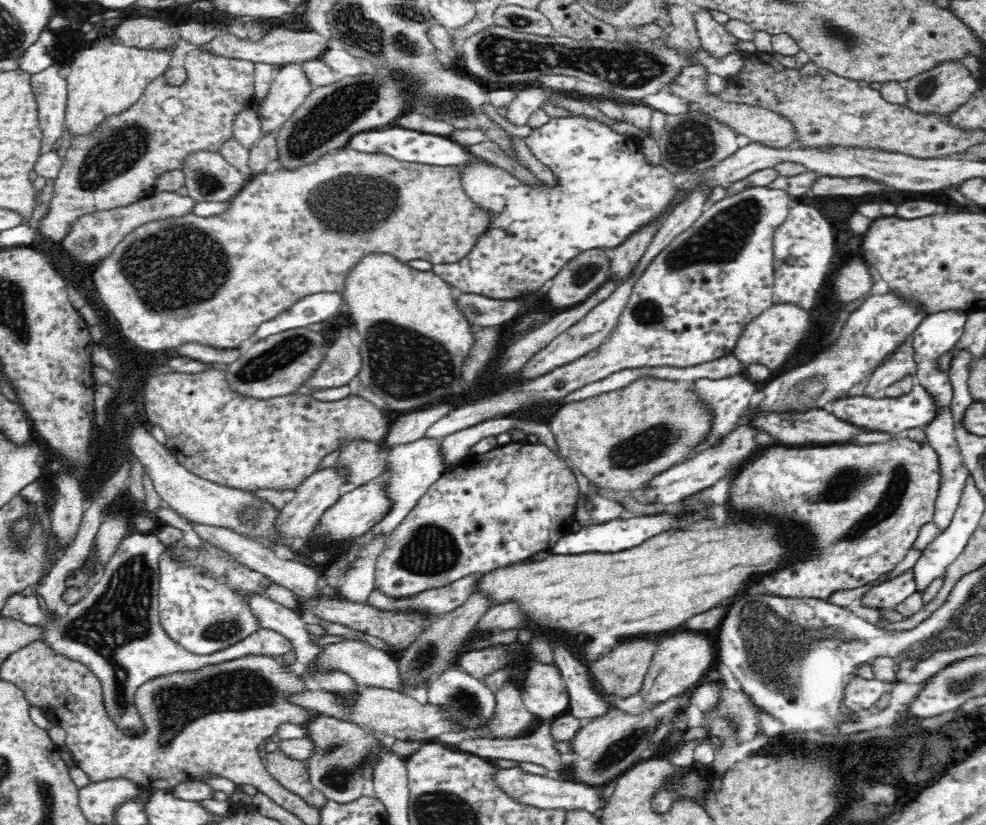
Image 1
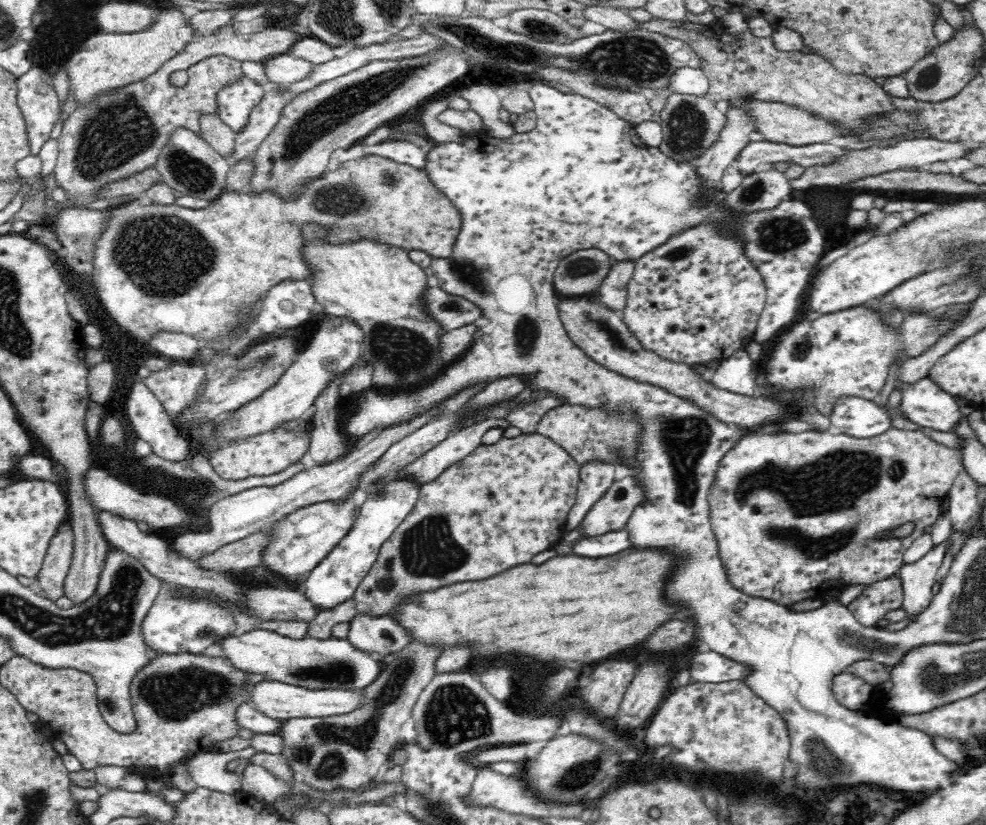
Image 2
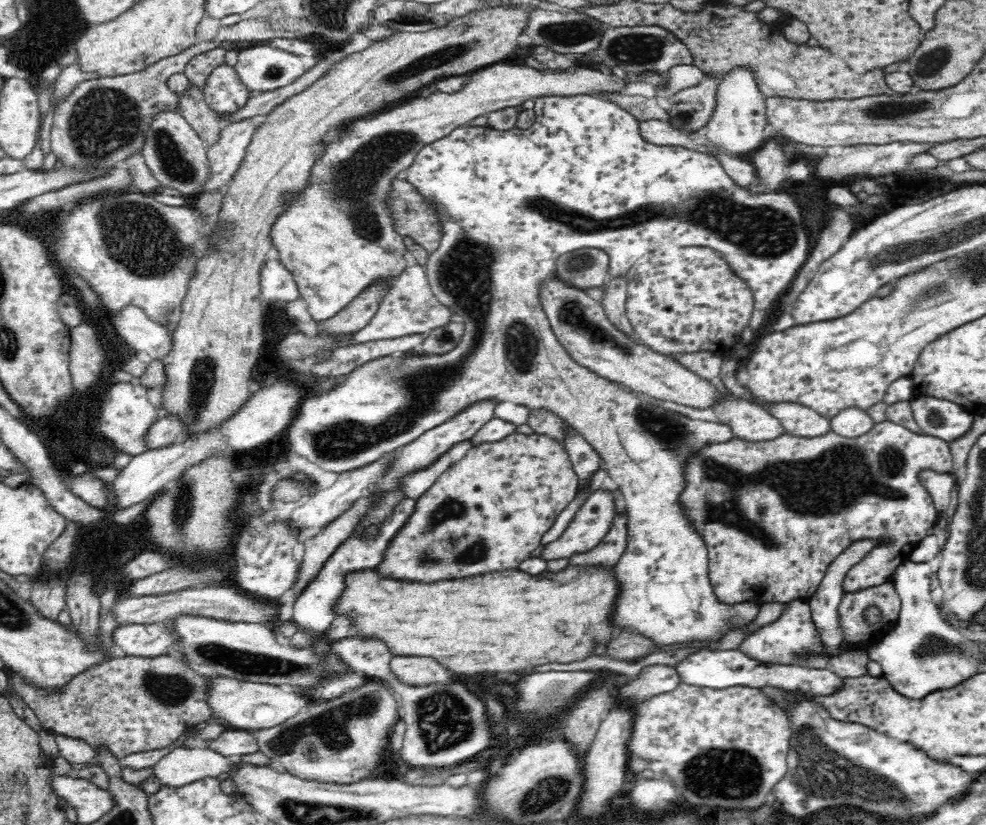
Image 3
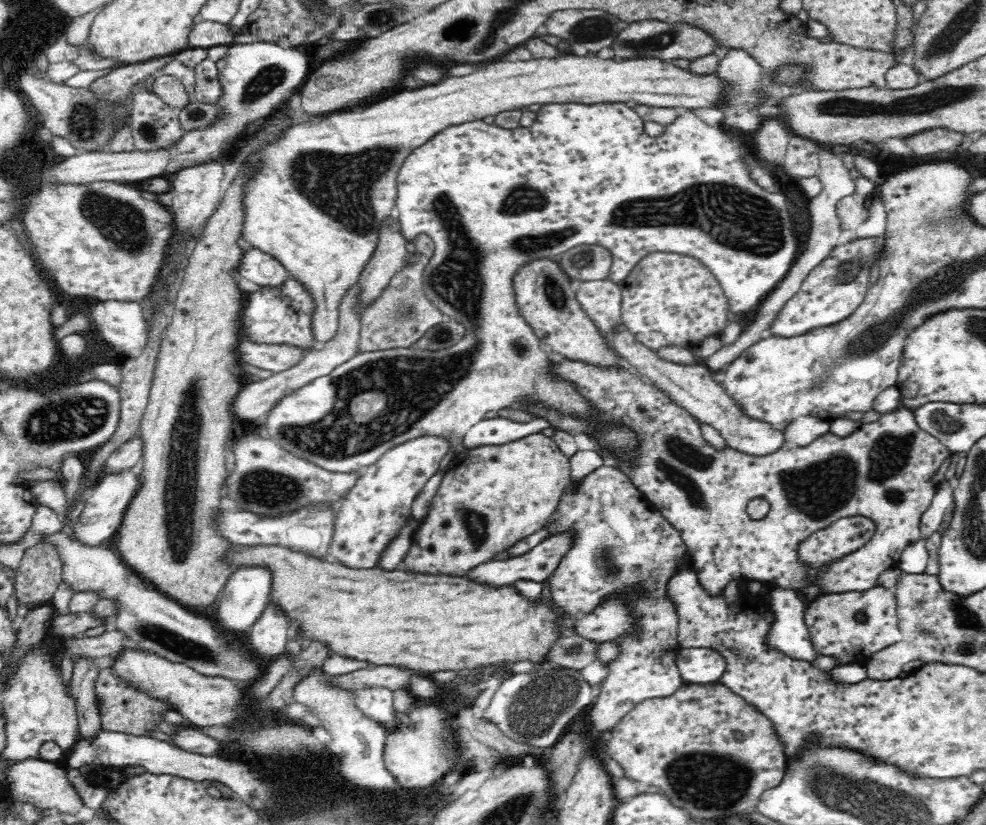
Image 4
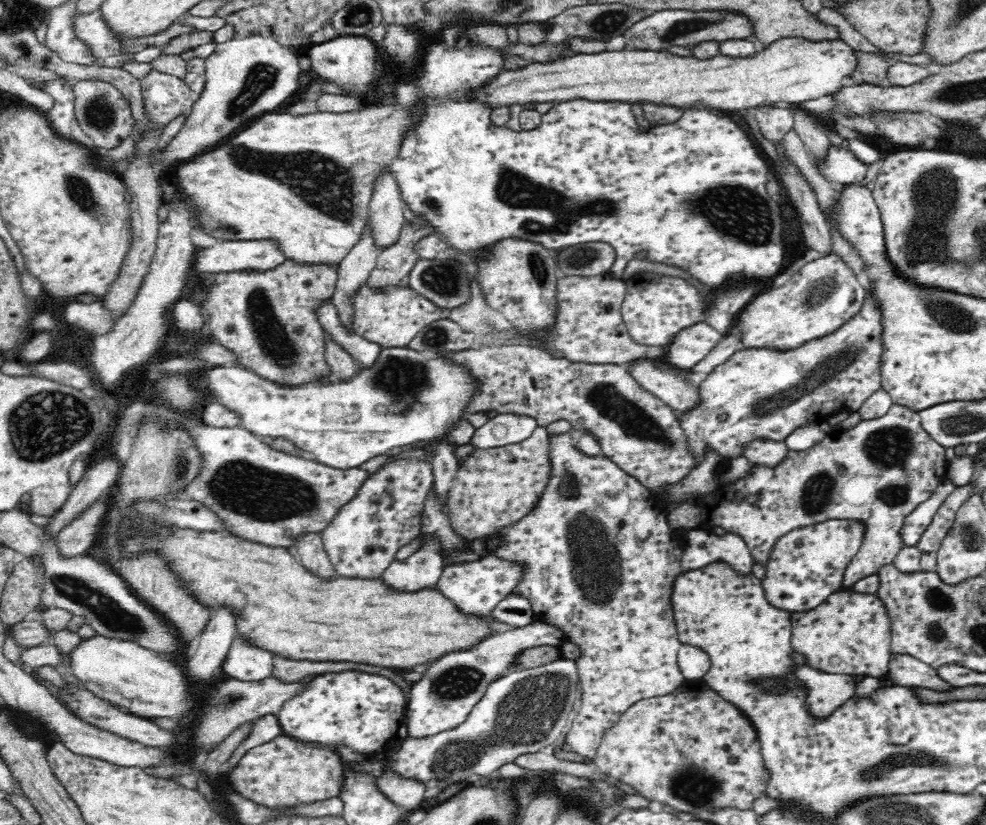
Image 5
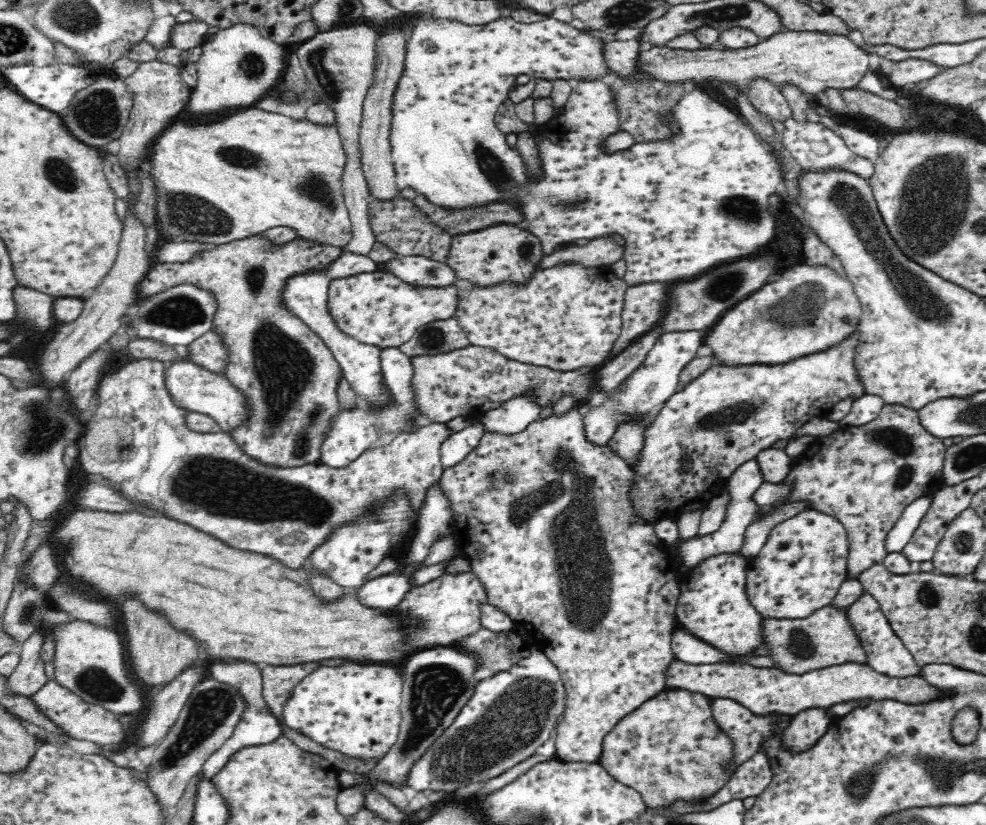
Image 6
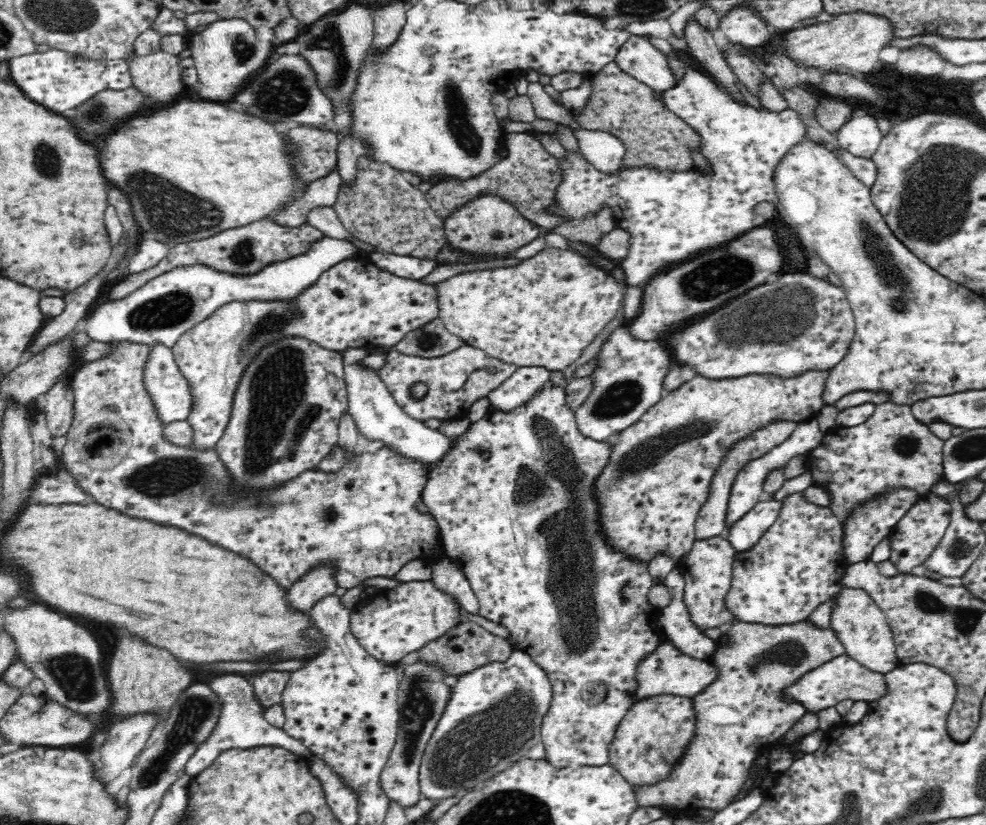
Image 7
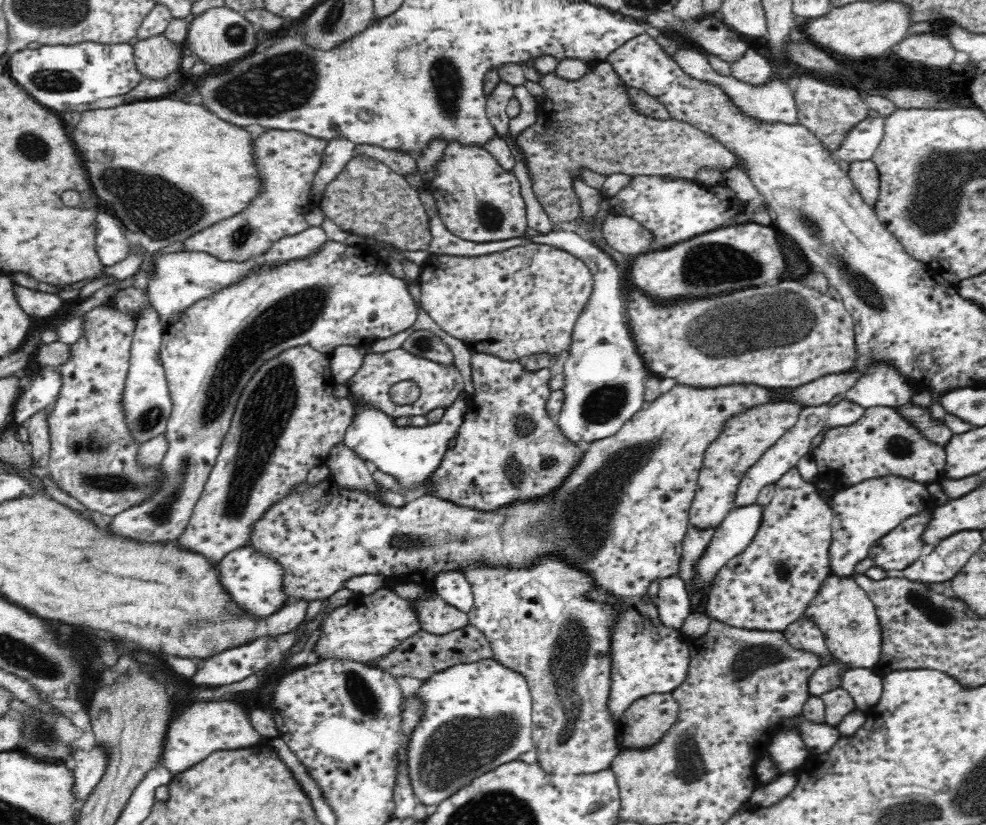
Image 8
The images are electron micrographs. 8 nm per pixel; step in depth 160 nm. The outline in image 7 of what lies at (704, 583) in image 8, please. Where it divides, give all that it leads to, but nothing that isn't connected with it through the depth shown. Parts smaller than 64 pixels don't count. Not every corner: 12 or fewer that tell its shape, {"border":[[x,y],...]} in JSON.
{"border":[[764,498],[727,527],[727,543],[750,550],[776,522],[780,500]]}

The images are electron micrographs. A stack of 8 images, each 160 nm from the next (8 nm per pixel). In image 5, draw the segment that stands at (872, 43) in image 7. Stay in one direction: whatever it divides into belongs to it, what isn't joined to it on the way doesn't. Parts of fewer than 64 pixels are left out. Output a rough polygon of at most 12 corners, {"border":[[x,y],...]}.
{"border":[[843,40],[758,55],[575,53],[504,68],[467,98],[730,112],[842,88]]}

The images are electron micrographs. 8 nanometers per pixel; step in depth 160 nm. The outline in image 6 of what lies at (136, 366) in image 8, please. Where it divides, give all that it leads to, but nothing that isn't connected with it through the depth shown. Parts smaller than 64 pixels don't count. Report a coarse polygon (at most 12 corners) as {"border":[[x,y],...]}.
{"border":[[184,358],[168,360],[164,388],[186,413],[219,429],[245,419],[245,402],[227,377]]}

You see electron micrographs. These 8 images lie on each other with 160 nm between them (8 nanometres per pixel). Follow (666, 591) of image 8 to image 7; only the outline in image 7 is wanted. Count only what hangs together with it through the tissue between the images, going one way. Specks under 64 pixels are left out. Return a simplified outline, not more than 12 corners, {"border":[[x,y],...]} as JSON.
{"border":[[673,568],[663,584],[670,604],[657,625],[684,653],[706,661],[717,643],[690,618],[684,575]]}

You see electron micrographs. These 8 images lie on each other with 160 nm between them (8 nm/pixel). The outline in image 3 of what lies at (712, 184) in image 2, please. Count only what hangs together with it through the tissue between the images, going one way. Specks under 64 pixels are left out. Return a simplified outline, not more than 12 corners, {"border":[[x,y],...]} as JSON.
{"border":[[748,69],[721,81],[707,122],[712,146],[734,158],[770,135],[765,96]]}

